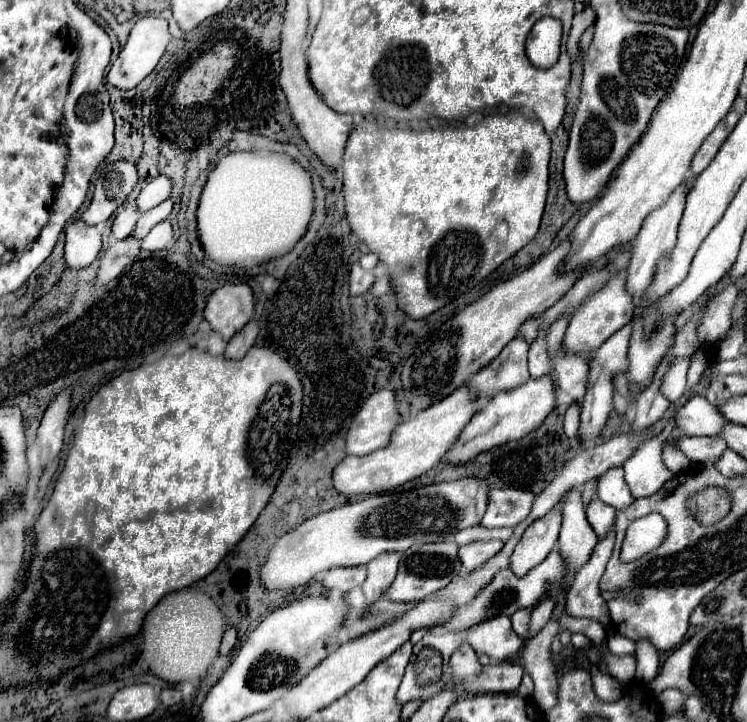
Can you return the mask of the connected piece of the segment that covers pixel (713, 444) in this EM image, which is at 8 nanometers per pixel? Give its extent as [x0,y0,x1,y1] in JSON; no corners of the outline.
[675,435,727,465]

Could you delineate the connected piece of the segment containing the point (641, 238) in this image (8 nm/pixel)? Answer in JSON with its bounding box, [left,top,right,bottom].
[627,179,691,305]

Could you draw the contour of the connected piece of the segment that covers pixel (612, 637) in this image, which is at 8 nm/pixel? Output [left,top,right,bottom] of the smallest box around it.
[607,629,635,657]

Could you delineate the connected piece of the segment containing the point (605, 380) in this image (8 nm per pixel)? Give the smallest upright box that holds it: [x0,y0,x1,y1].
[579,325,629,441]

